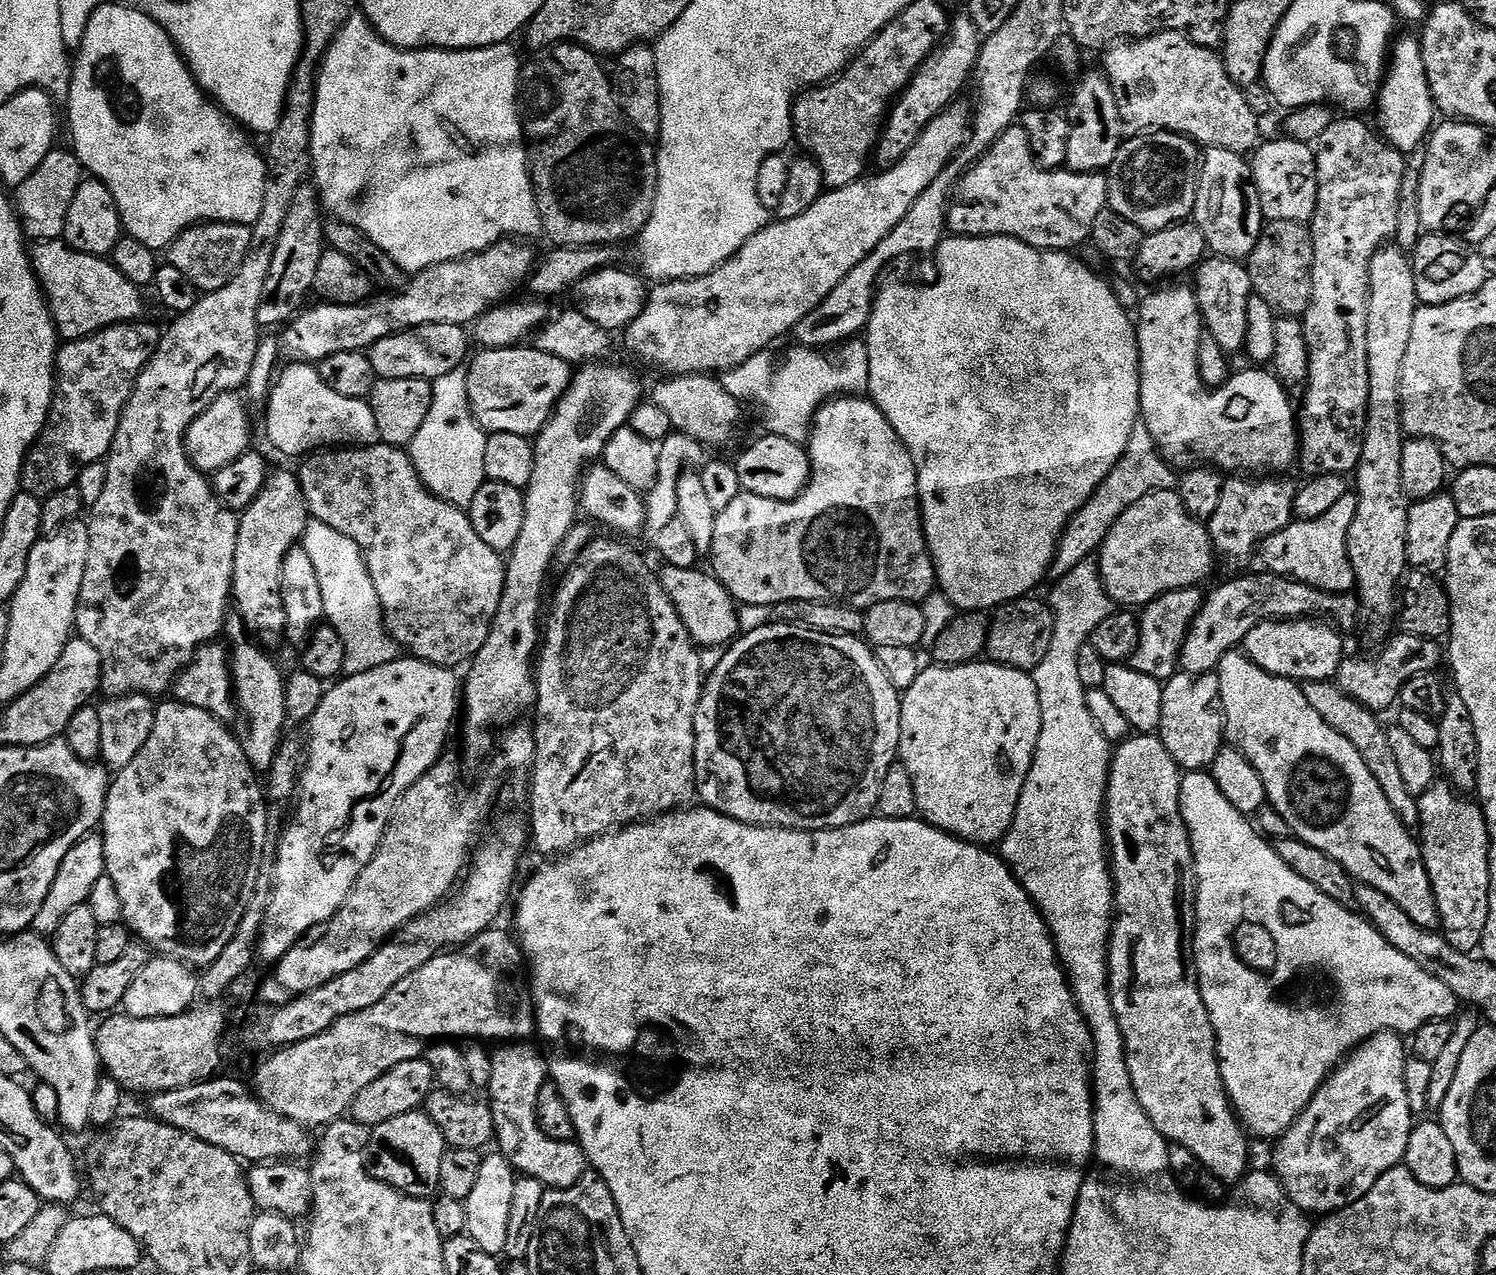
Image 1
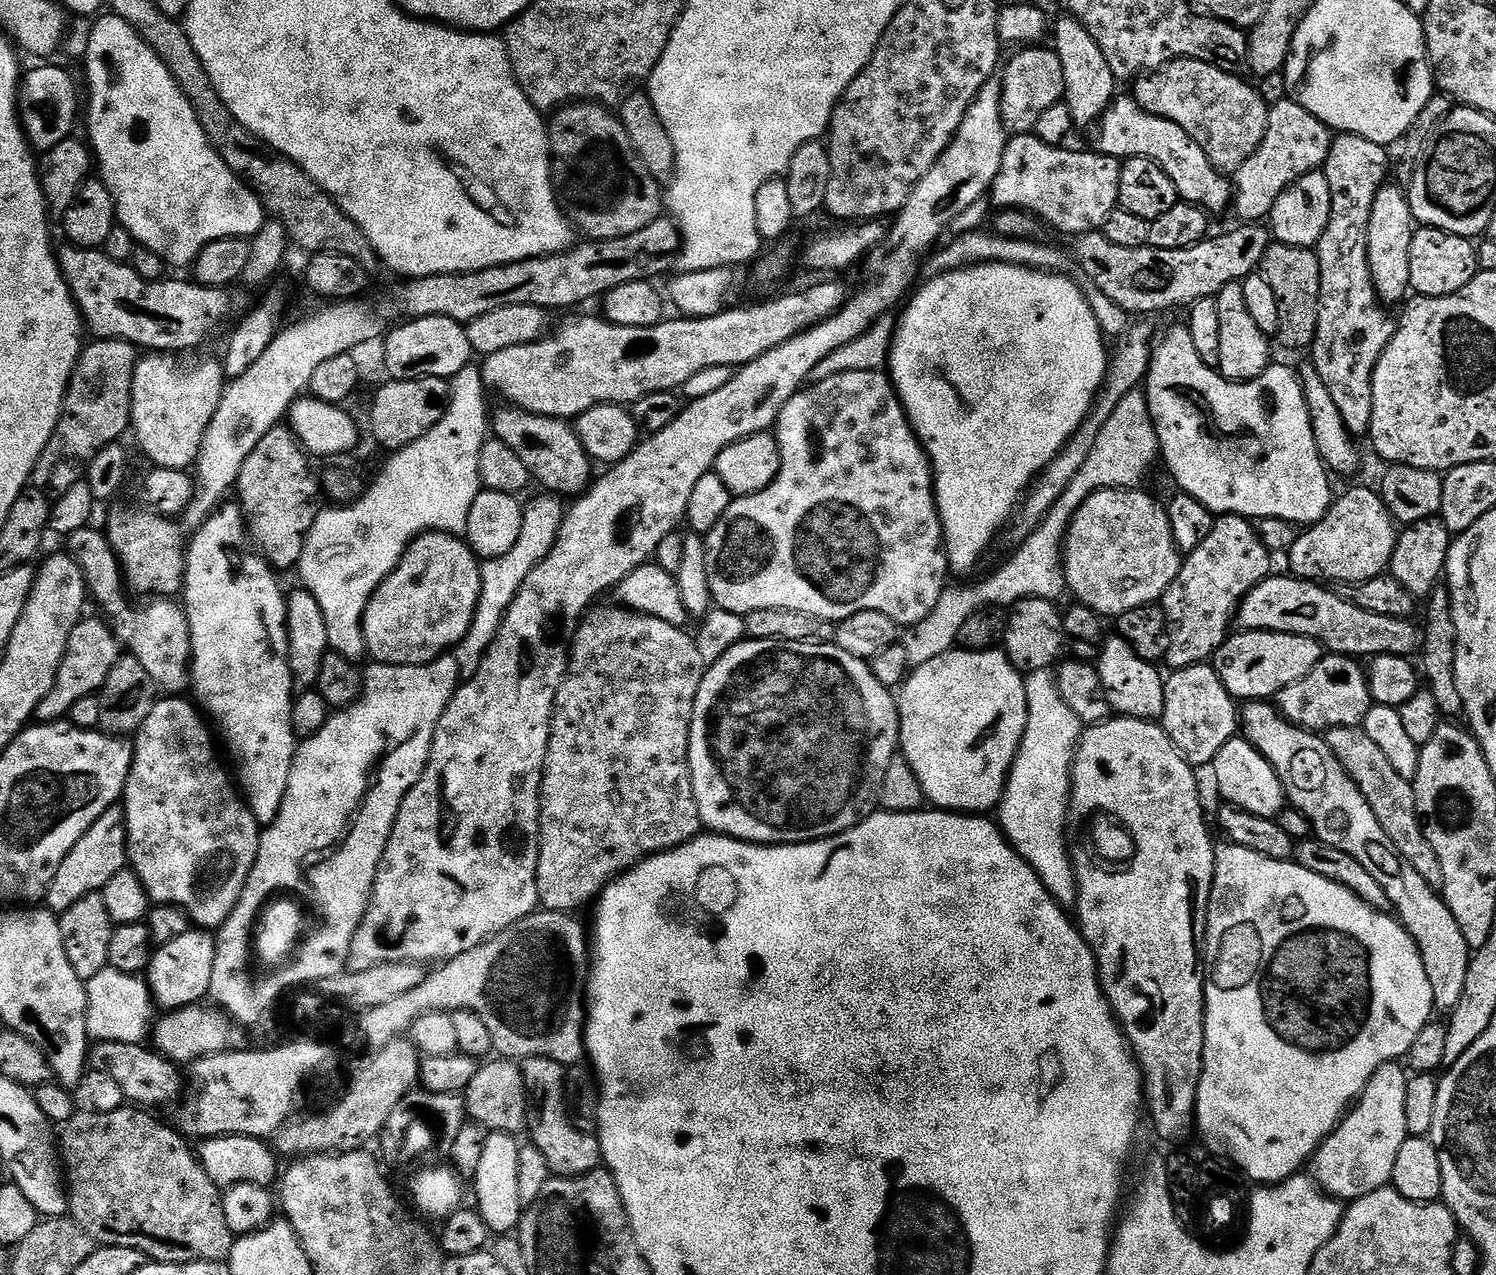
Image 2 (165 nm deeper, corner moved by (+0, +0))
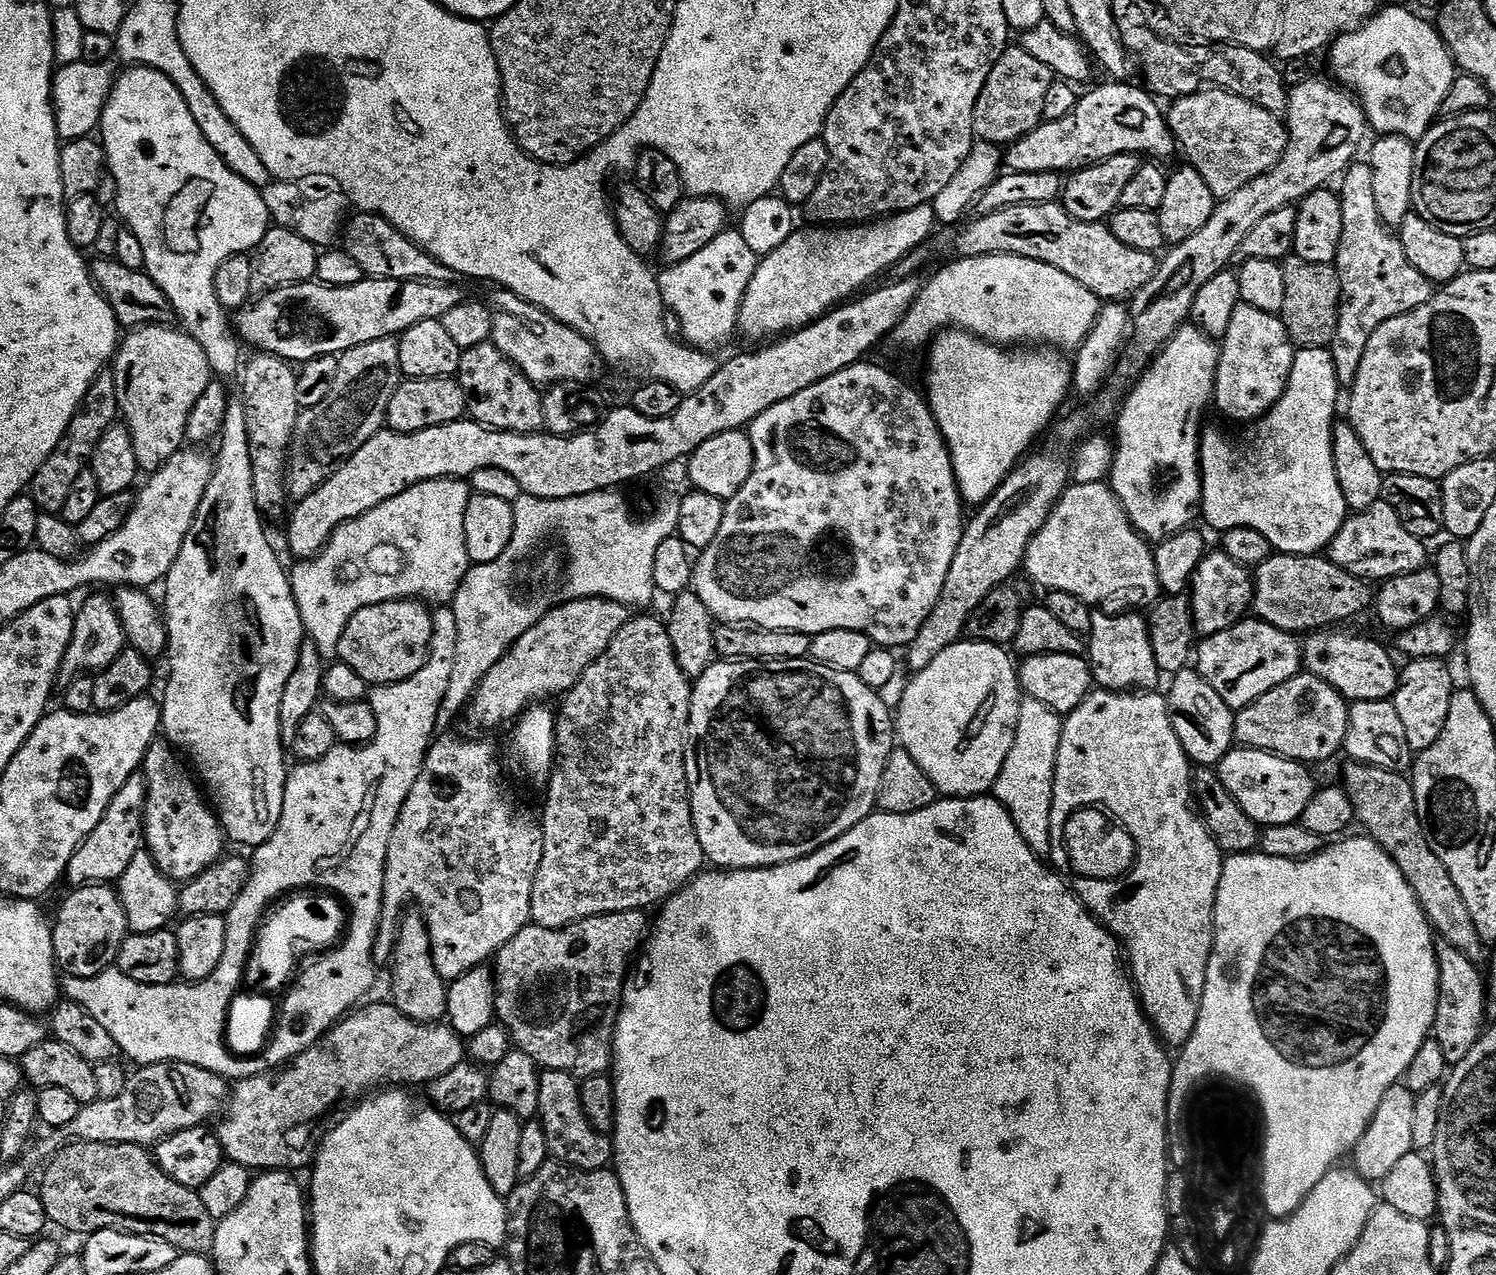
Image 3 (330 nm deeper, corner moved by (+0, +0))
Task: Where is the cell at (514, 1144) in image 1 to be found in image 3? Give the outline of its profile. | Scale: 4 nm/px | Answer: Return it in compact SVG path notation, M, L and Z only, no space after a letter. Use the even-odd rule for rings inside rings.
M544 1070L538 1082L538 1119L546 1130L548 1155L557 1164L578 1172L603 1172L613 1163L614 1144L609 1137L598 1134L582 1110L581 1081L562 1070Z

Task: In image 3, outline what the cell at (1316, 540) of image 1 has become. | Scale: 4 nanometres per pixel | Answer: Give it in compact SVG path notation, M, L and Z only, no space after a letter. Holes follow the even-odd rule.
M1381 498L1363 512L1353 511L1349 515L1338 534L1334 534L1326 555L1334 562L1334 566L1354 574L1359 580L1383 582L1425 567L1429 563L1430 552L1424 548L1427 548L1425 541L1414 538L1414 534L1402 526L1398 514L1394 514L1394 506Z

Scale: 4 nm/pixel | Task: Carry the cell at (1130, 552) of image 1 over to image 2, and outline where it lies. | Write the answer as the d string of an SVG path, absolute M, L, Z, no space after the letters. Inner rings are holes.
M1110 488L1086 498L1074 514L1064 538L1063 563L1067 591L1073 592L1079 603L1093 608L1101 617L1115 618L1126 614L1126 610L1157 603L1170 582L1178 578L1182 553L1176 549L1168 510L1163 503L1147 496L1144 490Z

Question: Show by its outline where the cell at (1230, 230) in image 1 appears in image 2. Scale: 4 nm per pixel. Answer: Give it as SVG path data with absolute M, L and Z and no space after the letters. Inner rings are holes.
M1131 95L1116 98L1105 110L1098 121L1100 137L1095 147L1103 156L1115 156L1124 160L1132 160L1136 156L1144 156L1154 162L1174 182L1177 197L1185 204L1196 204L1209 214L1229 211L1234 200L1234 184L1225 173L1219 172L1206 158L1202 146L1178 126L1178 122L1170 122L1161 116L1155 116L1136 105Z

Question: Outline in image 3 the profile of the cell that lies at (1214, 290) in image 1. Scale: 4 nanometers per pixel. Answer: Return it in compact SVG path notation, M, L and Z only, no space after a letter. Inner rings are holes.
M1242 302L1231 315L1230 326L1223 340L1219 341L1218 347L1220 361L1216 367L1214 408L1228 420L1255 422L1263 418L1288 389L1288 379L1292 376L1292 363L1297 354L1284 321L1277 314L1266 314L1266 310L1254 310L1254 306Z

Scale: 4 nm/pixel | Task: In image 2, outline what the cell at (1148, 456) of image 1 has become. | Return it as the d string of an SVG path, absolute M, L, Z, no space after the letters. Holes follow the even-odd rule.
M1143 389L1130 391L1118 402L1114 413L1106 420L1106 425L1102 426L1085 465L1078 470L1065 493L1047 512L1046 518L1020 542L1014 556L982 582L968 586L949 584L930 614L922 622L907 629L902 643L909 667L924 665L951 651L959 641L963 623L983 608L1011 608L1018 601L1030 597L1059 601L1058 598L1067 591L1063 563L1064 538L1069 522L1081 508L1082 502L1102 489L1139 489L1155 460L1157 463L1159 453L1160 440L1153 419L1150 418L1148 397Z

